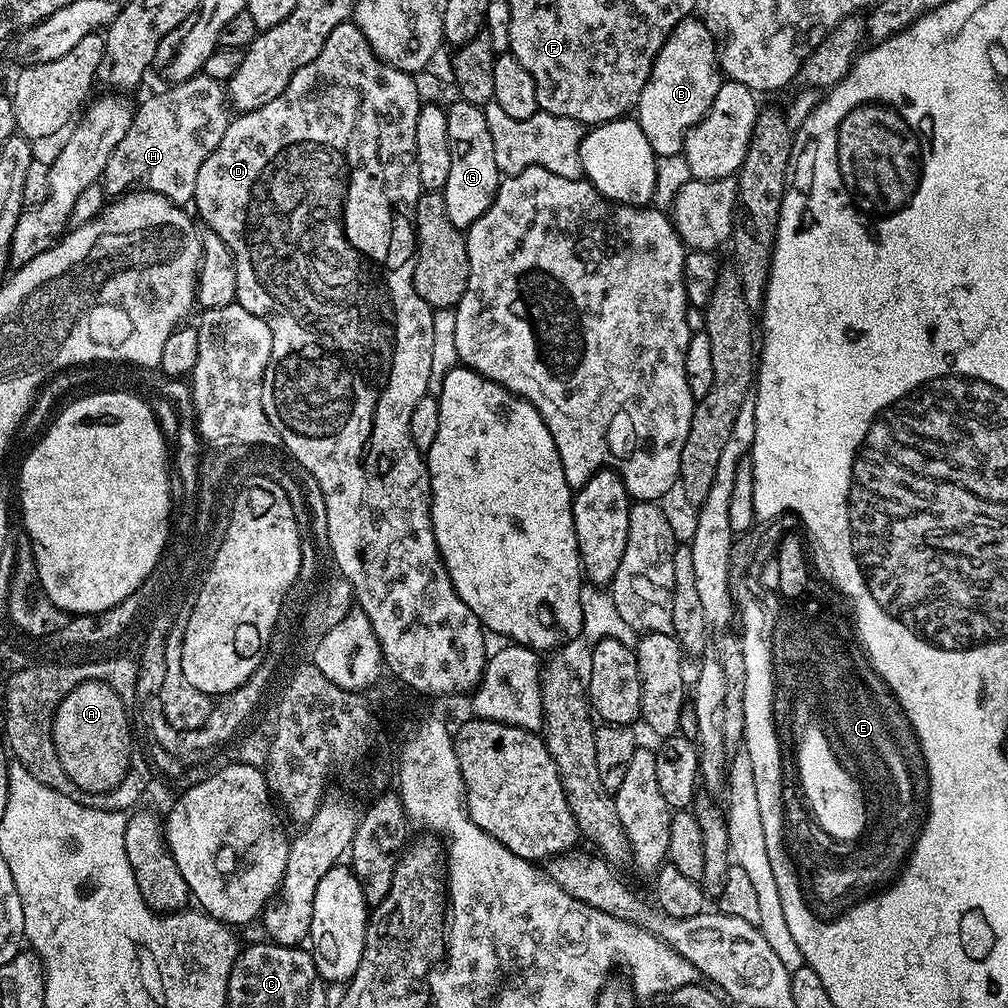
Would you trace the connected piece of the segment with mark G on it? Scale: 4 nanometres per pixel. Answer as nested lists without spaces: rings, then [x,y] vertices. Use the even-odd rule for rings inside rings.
[[[453,99],[452,105],[447,105],[446,134],[450,134],[450,178],[446,178],[444,201],[446,214],[450,222],[461,230],[467,230],[475,220],[486,214],[488,207],[494,202],[496,192],[500,189],[502,174],[498,170],[498,162],[494,162],[494,142],[490,138],[490,130],[486,126],[486,114],[479,104],[471,104],[465,100]]]

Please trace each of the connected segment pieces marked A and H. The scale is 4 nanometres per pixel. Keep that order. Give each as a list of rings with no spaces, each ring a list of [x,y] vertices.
[[[86,681],[61,700],[55,712],[52,741],[66,776],[76,788],[88,793],[106,793],[124,778],[134,749],[128,722],[128,706],[101,681]]]
[[[201,74],[181,84],[172,84],[165,92],[154,93],[133,111],[126,138],[114,146],[114,154],[106,162],[102,180],[107,191],[124,194],[139,186],[162,194],[173,204],[191,201],[202,160],[210,158],[218,142],[222,142],[229,119],[230,101],[225,85],[209,76]]]

